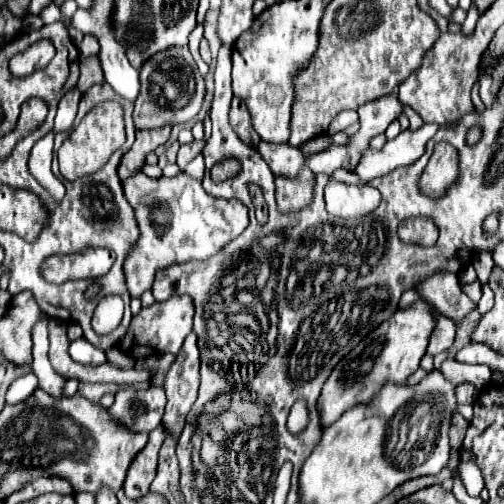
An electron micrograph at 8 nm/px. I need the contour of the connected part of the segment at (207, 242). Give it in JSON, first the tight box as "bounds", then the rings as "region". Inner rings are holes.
{"bounds":[124,172,248,298],"region":[[[184,172],[174,178],[162,176],[158,180],[136,174],[124,180],[124,194],[140,226],[140,238],[124,260],[124,278],[132,298],[140,298],[142,292],[152,288],[158,270],[188,260],[206,260],[248,226],[248,210],[242,202],[206,194],[202,184]]]}

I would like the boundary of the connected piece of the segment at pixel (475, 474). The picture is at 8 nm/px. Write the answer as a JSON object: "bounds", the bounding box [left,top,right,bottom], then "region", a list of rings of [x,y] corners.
{"bounds":[458,462,484,498],"region":[[[462,462],[462,464],[458,466],[458,474],[460,474],[460,478],[462,478],[462,484],[464,484],[466,492],[468,492],[472,498],[476,498],[476,496],[480,494],[480,490],[484,488],[484,480],[482,480],[480,470],[478,470],[474,464],[470,464],[470,462]]]}

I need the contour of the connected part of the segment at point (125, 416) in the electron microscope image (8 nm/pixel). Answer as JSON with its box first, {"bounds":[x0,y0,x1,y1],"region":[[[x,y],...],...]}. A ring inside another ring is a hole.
{"bounds":[110,386,166,432],"region":[[[150,386],[146,390],[118,390],[110,414],[116,416],[126,428],[136,432],[152,432],[162,424],[166,406],[166,394],[162,386]]]}

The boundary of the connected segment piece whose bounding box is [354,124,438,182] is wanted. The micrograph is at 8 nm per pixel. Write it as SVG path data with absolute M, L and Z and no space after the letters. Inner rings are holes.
M424 124L420 130L404 130L394 140L386 142L382 150L364 150L360 156L360 162L356 166L356 174L360 182L370 182L378 176L384 176L400 166L414 164L424 154L426 142L434 132L438 130L438 124Z

